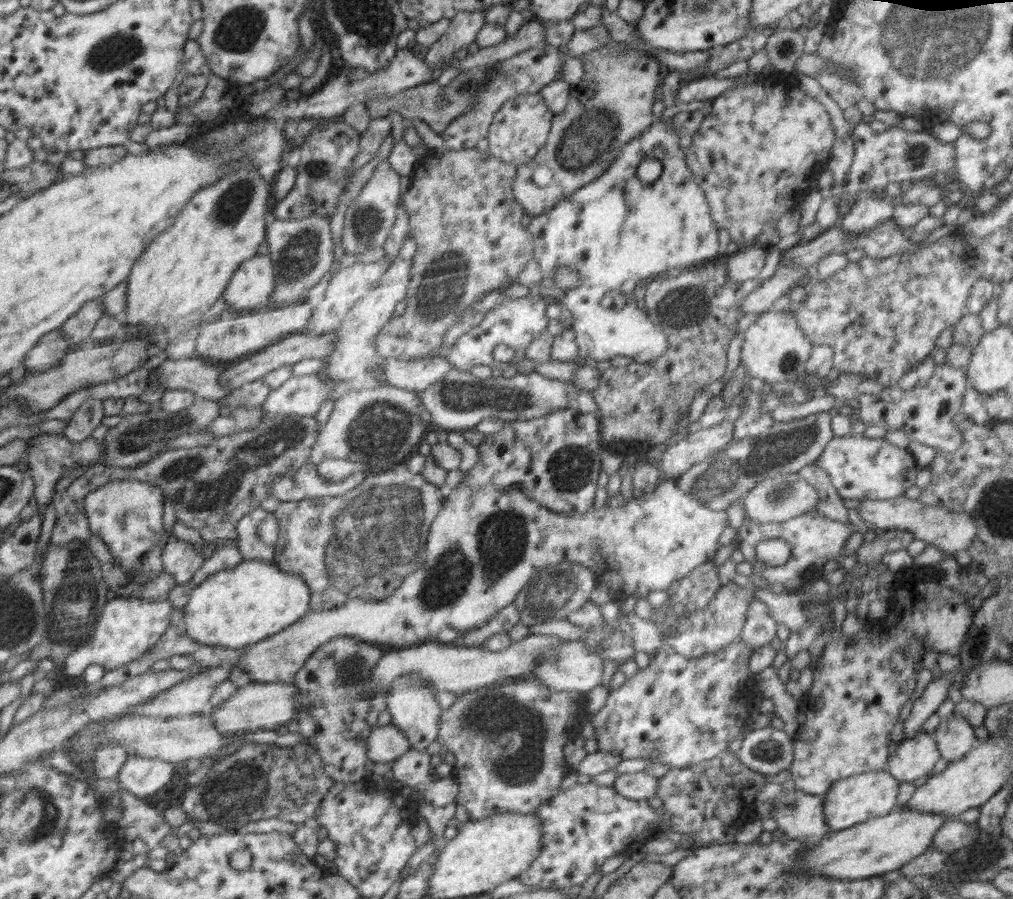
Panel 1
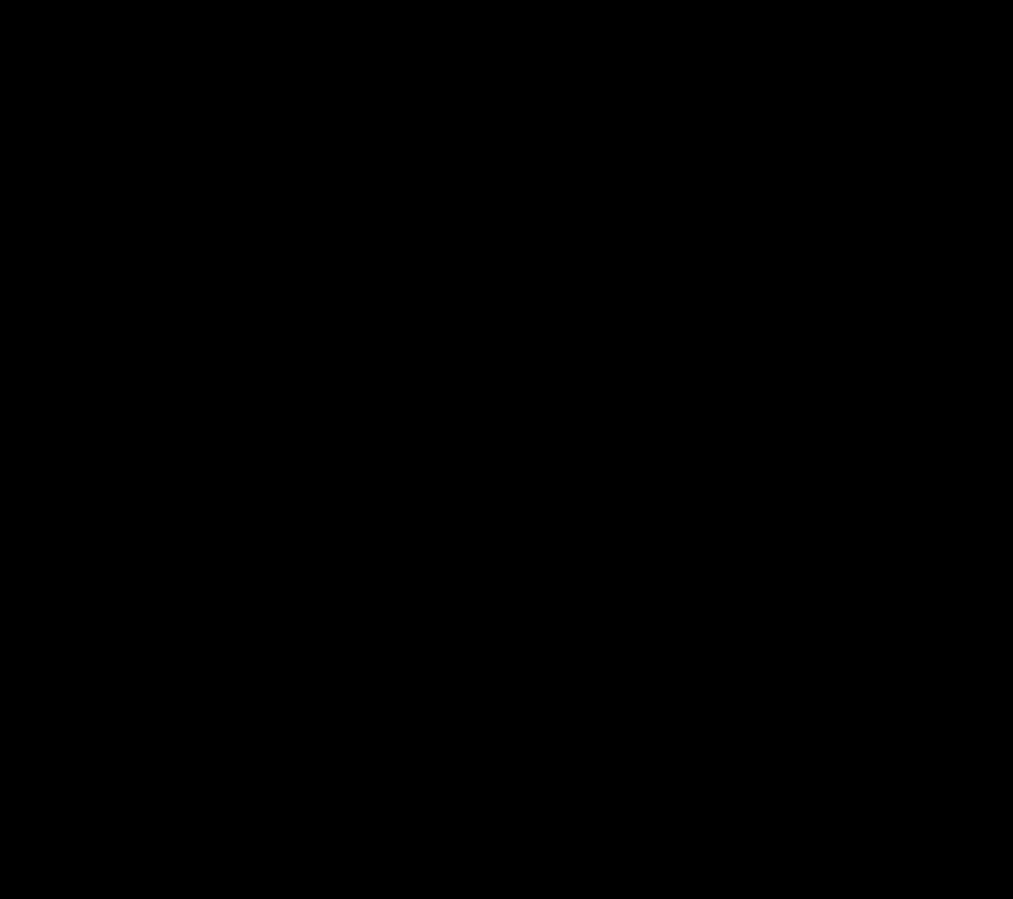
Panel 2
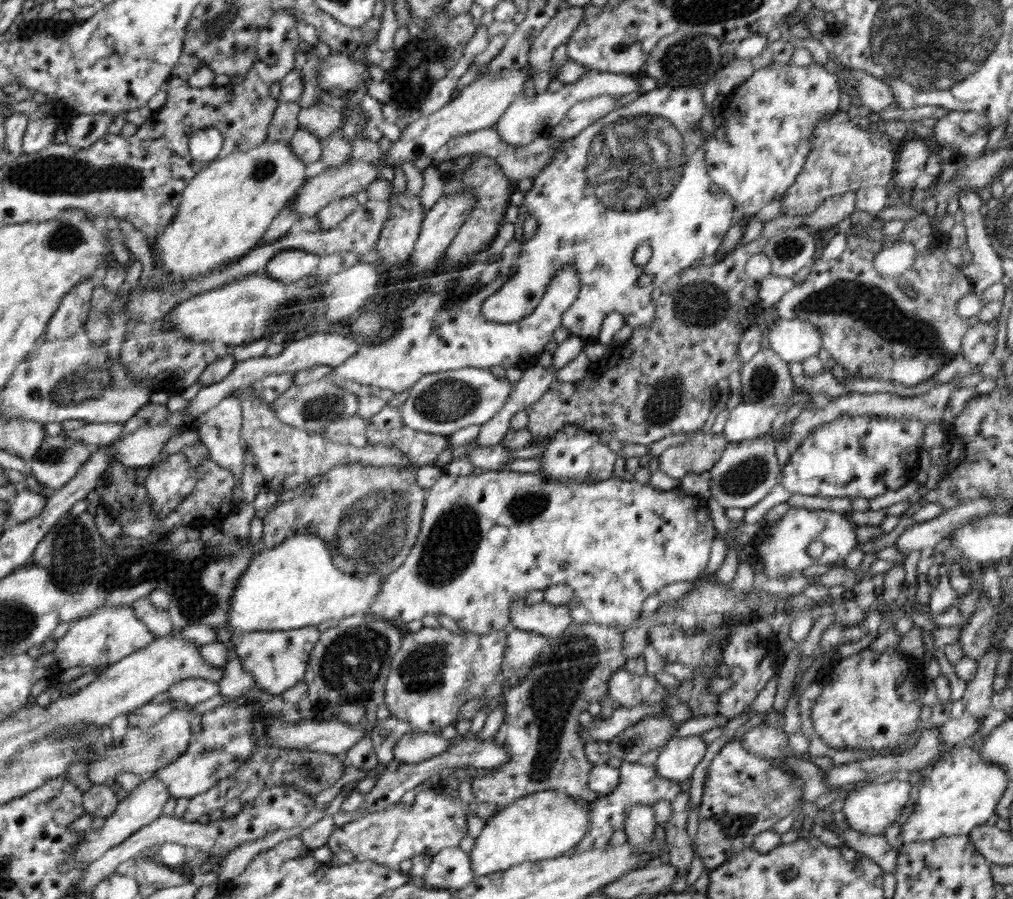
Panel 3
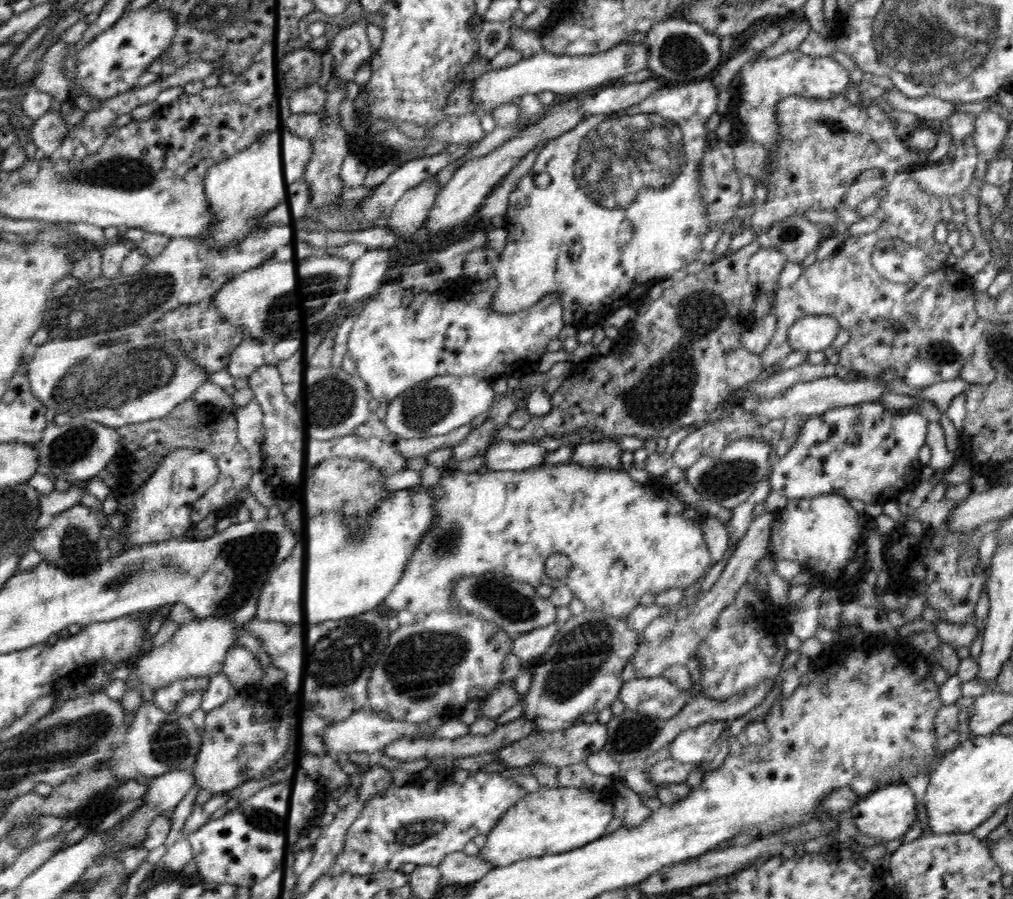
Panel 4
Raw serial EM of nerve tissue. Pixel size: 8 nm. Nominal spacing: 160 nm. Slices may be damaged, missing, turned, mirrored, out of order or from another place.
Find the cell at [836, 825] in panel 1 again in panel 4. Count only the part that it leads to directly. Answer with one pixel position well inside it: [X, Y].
[887, 814]

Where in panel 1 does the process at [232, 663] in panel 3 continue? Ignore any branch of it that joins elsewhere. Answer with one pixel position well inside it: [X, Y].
[241, 607]

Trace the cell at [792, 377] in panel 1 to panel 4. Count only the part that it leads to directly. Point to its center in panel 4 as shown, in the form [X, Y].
[811, 333]

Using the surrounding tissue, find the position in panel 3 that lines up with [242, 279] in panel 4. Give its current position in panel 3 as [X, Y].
[231, 279]

